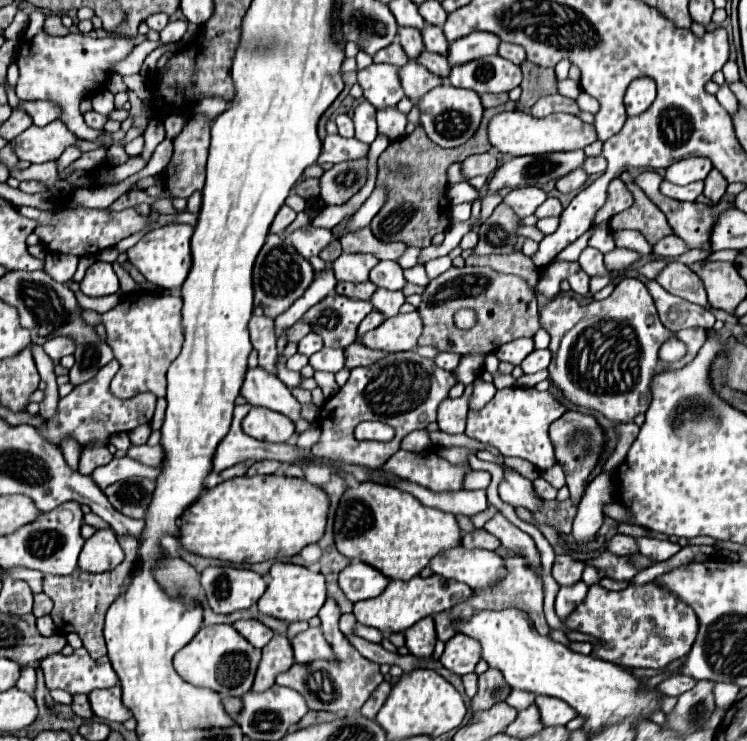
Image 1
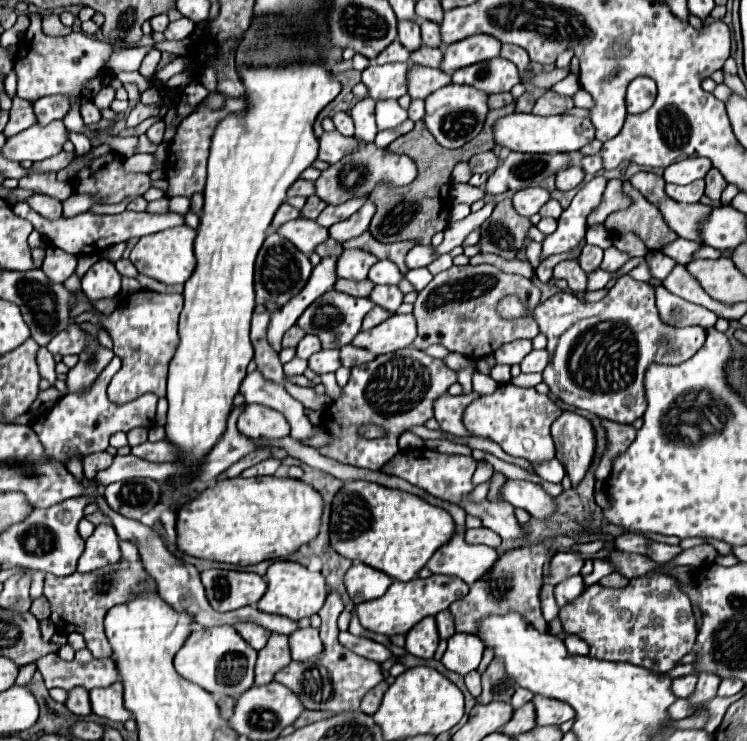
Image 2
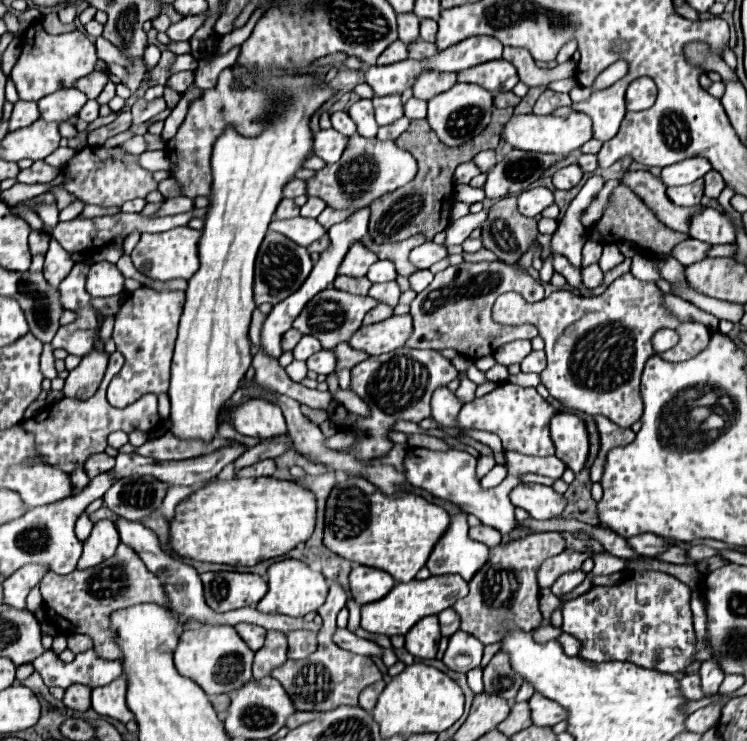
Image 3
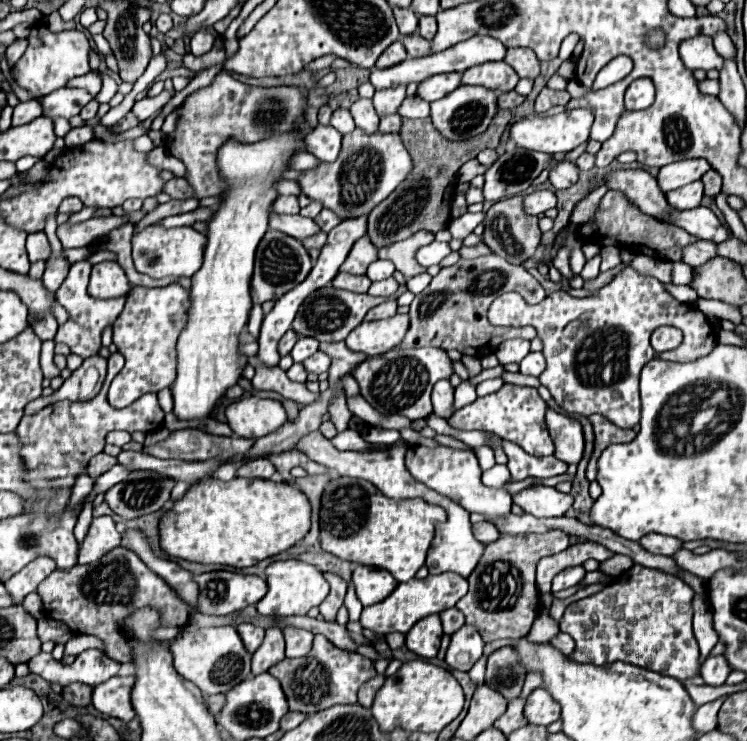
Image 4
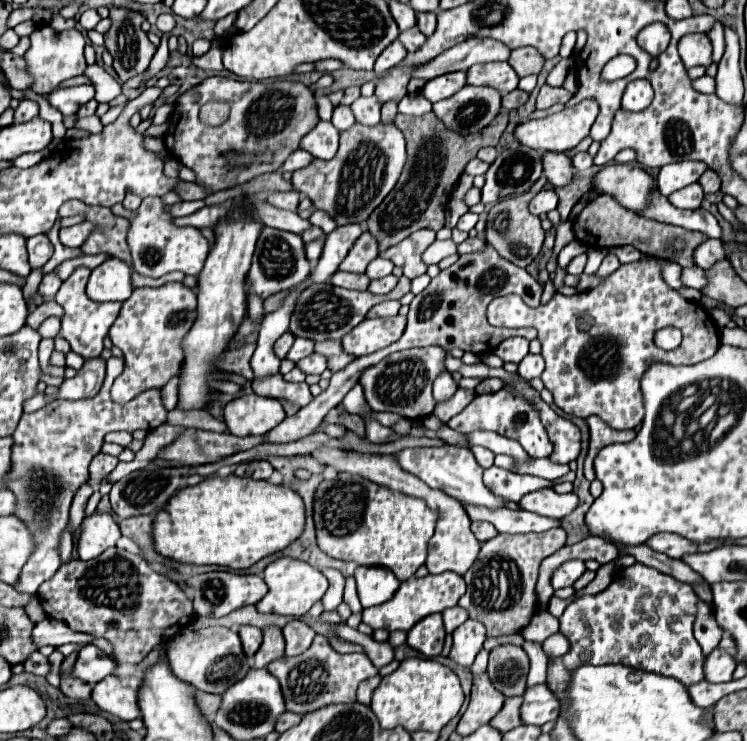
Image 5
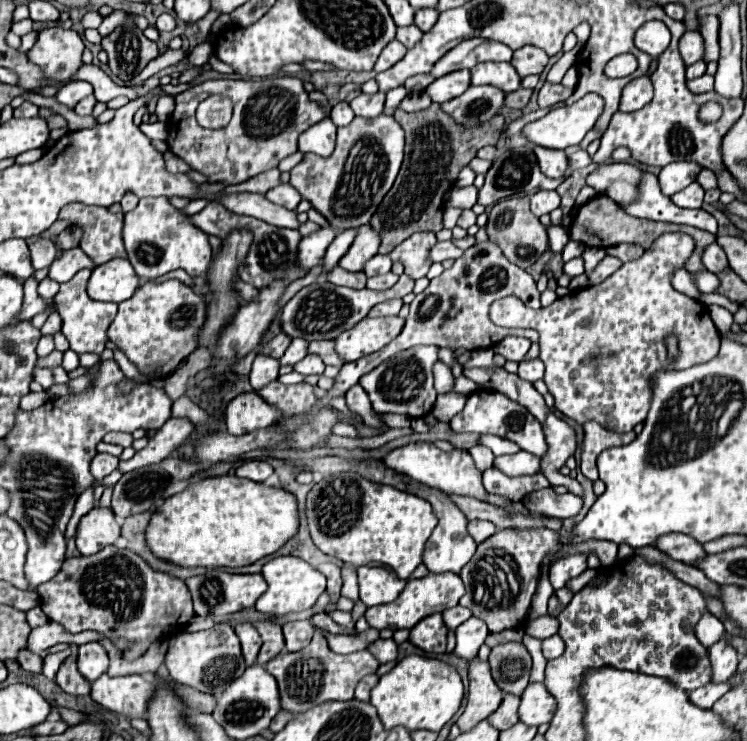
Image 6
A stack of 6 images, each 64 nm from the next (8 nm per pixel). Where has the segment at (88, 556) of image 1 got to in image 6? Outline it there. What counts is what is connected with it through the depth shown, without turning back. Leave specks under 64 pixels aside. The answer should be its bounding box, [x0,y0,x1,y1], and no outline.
[76,508,120,556]

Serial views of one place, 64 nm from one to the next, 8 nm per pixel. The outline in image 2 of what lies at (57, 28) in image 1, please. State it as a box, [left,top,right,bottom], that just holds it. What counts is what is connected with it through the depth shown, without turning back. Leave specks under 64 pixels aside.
[44,14,72,36]

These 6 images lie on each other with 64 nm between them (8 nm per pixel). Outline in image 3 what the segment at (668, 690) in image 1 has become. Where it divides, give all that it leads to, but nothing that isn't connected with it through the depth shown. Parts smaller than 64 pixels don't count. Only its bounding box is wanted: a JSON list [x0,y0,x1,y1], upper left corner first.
[678,674,704,700]

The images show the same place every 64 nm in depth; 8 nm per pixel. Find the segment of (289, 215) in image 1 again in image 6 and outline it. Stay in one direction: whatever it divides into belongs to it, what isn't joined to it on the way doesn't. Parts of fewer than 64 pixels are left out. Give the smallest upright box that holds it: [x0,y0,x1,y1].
[264,184,300,210]

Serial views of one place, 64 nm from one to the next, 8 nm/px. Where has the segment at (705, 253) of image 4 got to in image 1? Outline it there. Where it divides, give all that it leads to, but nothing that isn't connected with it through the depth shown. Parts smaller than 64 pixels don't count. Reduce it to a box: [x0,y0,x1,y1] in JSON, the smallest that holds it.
[652,236,688,256]

